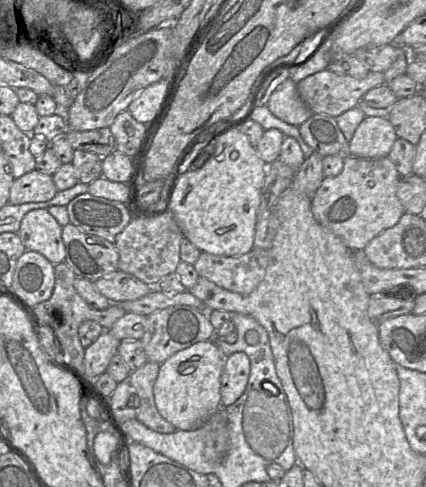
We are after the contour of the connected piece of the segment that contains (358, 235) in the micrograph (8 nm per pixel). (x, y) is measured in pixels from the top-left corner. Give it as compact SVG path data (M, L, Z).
M388 156L345 158L340 174L325 177L312 196L312 214L317 222L340 237L351 250L363 250L375 236L396 225L406 212L397 196L400 177Z

